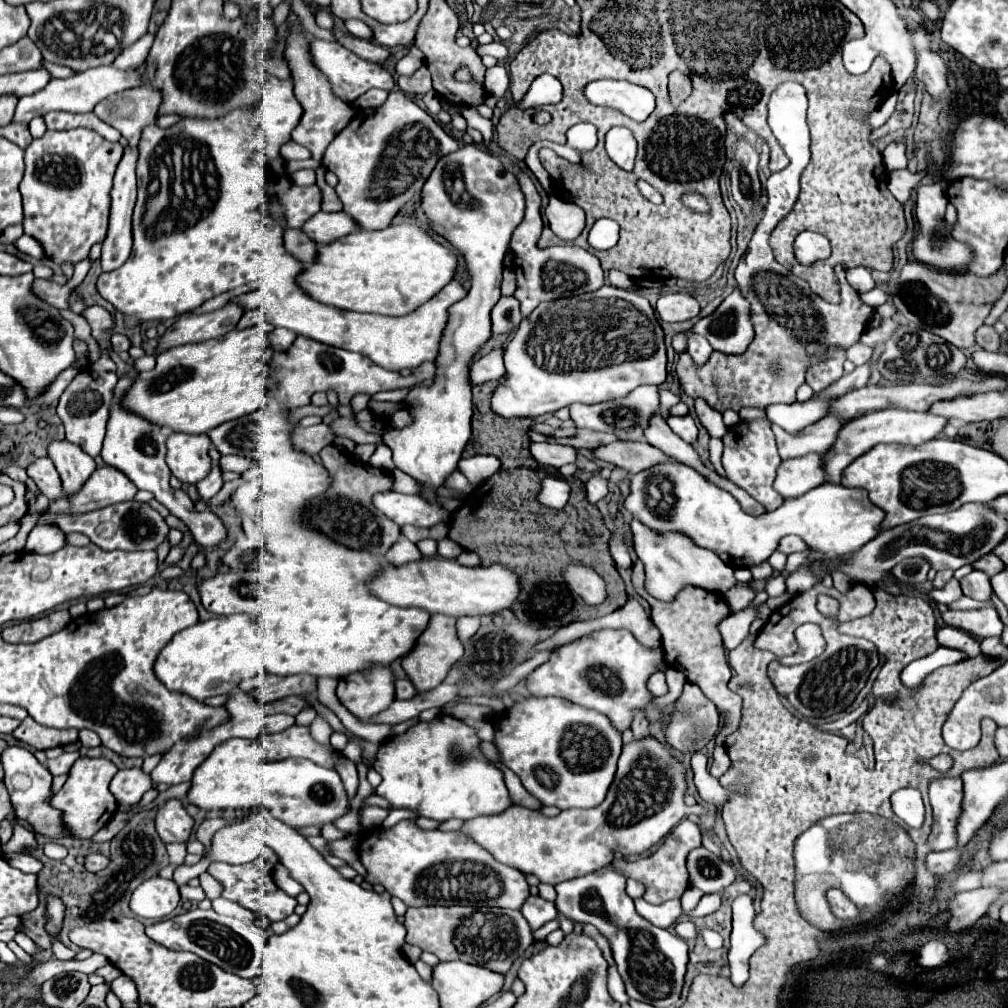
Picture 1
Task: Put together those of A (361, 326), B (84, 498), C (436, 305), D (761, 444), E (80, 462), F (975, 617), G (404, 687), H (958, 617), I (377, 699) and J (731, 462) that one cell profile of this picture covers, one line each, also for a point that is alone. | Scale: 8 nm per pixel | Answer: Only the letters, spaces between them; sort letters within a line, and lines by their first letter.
A C
B
D J
E
F H
G
I

